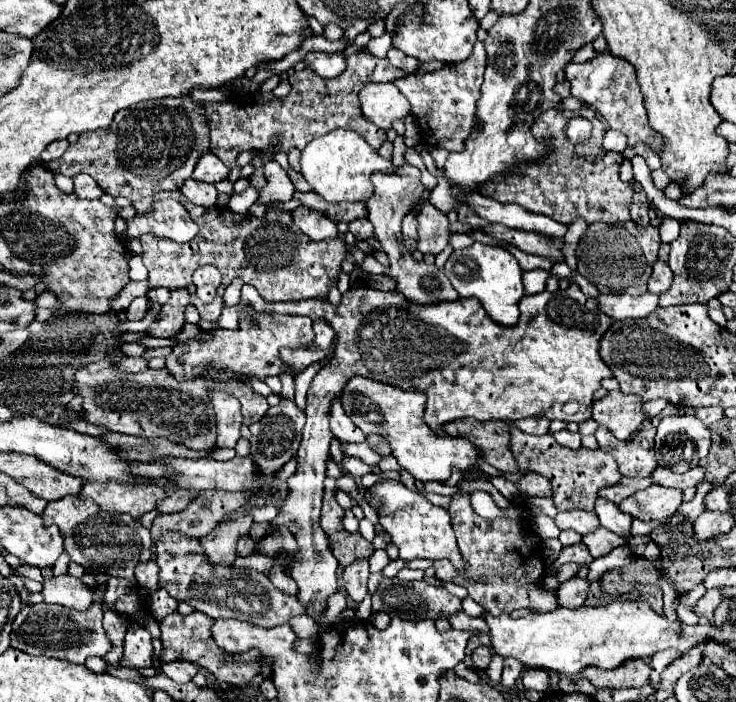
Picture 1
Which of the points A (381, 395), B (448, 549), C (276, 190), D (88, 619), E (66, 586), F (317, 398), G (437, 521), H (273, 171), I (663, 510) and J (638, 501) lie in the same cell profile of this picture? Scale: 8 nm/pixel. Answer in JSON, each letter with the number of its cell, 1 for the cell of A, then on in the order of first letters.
{"A":1,"B":2,"C":3,"D":4,"E":5,"F":6,"G":2,"H":3,"I":7,"J":7}

